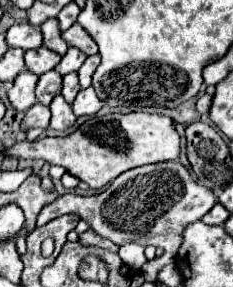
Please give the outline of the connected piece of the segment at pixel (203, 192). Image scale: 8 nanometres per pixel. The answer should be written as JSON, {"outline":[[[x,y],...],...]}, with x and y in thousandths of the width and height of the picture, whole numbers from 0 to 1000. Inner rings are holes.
{"outline":[[[691,564],[511,606],[451,669],[408,683],[253,683],[176,732],[159,787],[185,787],[270,746],[330,746],[348,767],[382,774],[416,815],[468,829],[494,850],[597,843],[614,857],[768,864],[794,787],[863,767],[914,718],[923,676],[897,655],[854,648],[777,564]]]}

